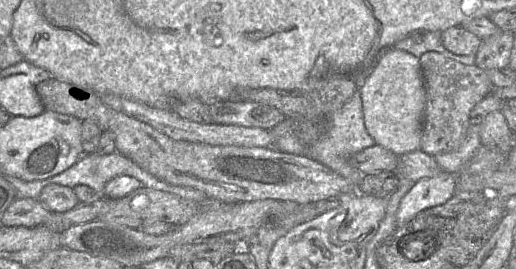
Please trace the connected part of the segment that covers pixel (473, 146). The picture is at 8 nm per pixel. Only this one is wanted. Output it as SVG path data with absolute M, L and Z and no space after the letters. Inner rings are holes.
M470 124L464 142L456 151L435 155L434 158L442 171L456 175L470 161L480 146L480 126Z

